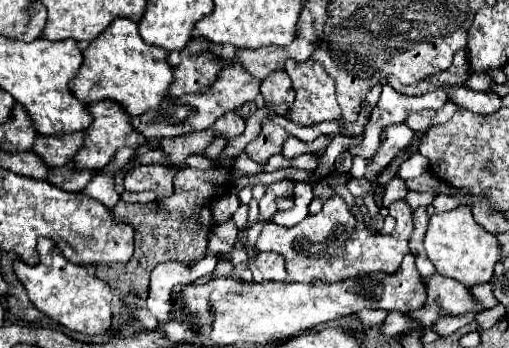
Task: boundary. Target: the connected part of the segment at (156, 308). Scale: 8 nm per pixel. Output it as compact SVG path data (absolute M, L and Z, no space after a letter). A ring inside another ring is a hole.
M205 256L199 262L191 264L177 264L177 262L165 262L159 264L151 272L151 286L149 286L149 298L147 308L157 318L159 324L165 324L169 320L171 308L171 288L193 284L199 278L209 276L215 270L217 256Z

